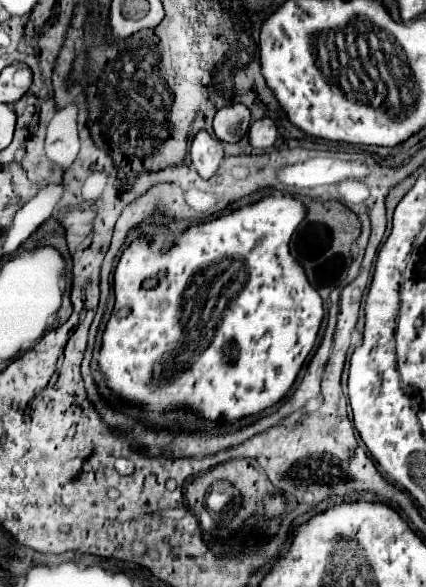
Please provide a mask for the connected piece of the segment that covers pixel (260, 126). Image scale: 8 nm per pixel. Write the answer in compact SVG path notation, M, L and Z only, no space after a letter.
M265 117L265 119L259 119L255 123L251 123L249 127L249 143L257 149L267 149L275 143L277 139L277 129L275 129L275 123Z

